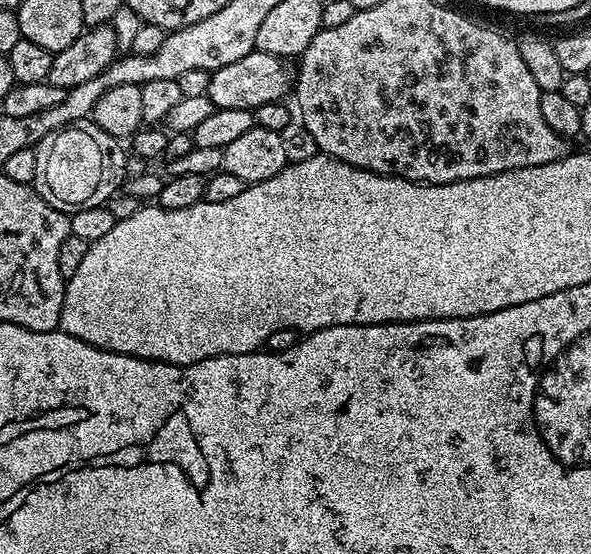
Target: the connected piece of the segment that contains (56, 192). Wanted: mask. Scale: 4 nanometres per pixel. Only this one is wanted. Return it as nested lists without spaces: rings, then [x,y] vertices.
[[[86,119],[81,123],[68,125],[57,133],[50,133],[43,141],[38,142],[34,149],[36,155],[36,179],[33,188],[52,207],[56,207],[67,215],[76,211],[84,211],[84,207],[106,205],[107,201],[123,188],[127,180],[126,158],[127,150],[122,150],[123,142],[119,138],[108,135],[108,131]]]

